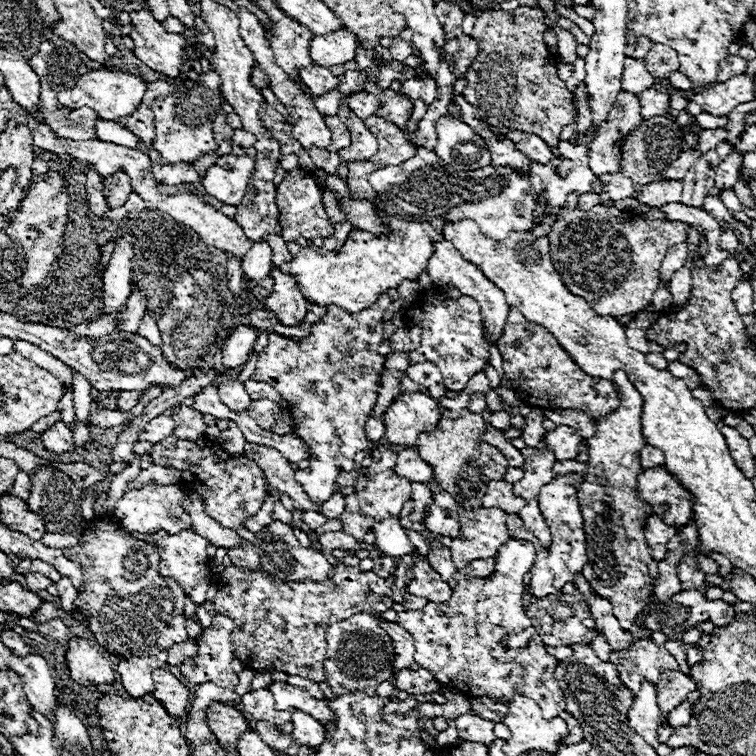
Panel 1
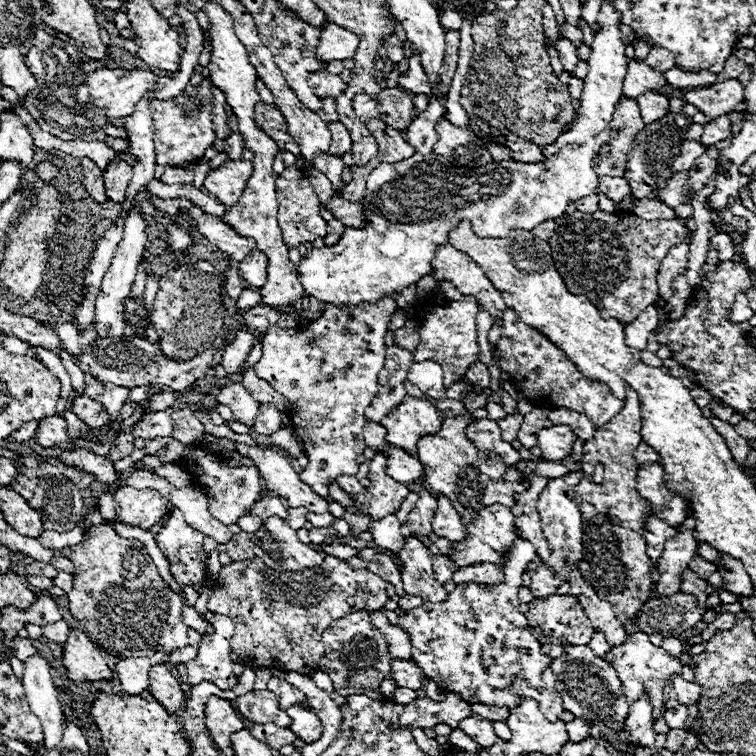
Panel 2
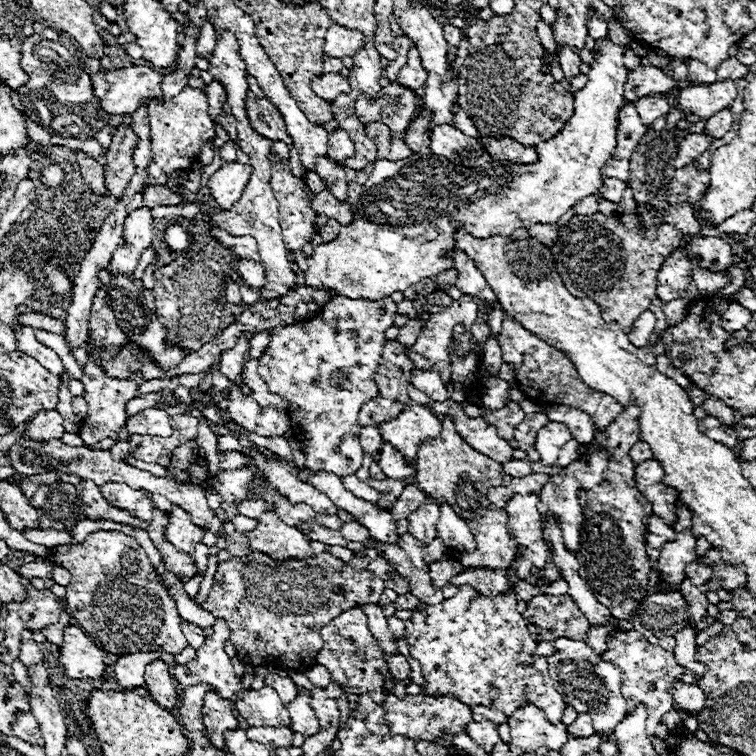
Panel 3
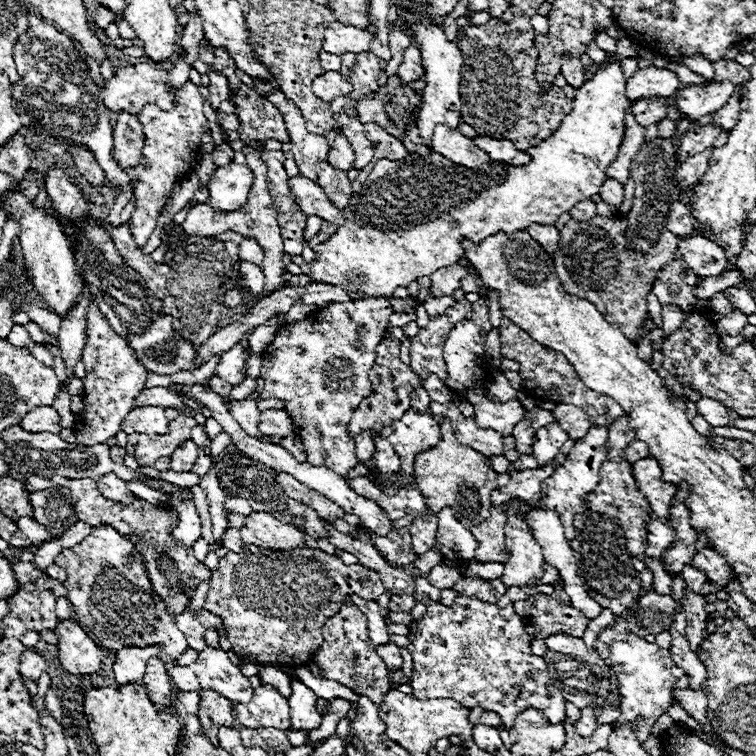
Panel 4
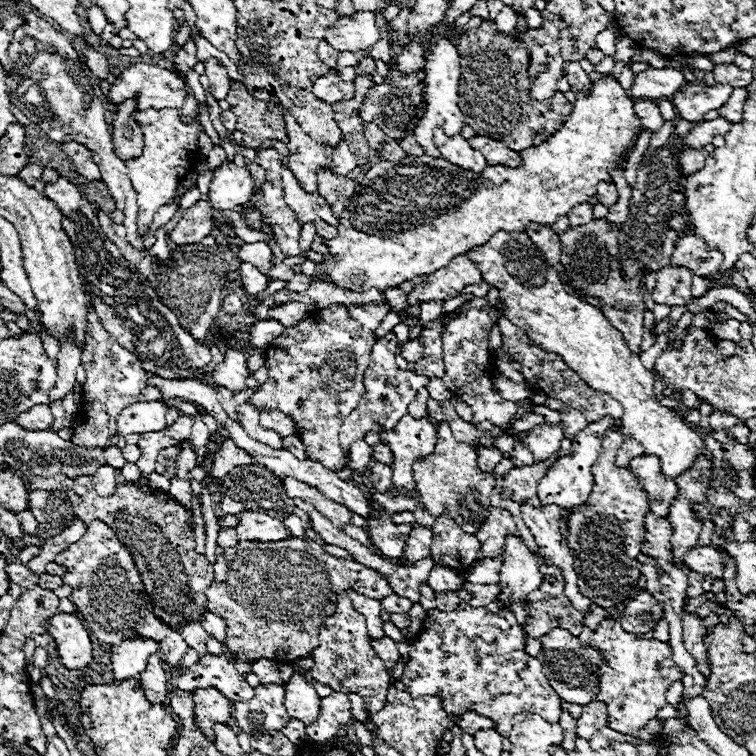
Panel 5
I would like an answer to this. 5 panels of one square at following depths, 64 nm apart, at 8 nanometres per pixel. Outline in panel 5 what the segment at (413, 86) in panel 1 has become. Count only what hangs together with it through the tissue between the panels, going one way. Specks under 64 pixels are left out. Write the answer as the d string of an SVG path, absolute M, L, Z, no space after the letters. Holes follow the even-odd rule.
M412 42L408 44L396 62L396 68L404 74L416 74L424 66L424 44L422 42Z

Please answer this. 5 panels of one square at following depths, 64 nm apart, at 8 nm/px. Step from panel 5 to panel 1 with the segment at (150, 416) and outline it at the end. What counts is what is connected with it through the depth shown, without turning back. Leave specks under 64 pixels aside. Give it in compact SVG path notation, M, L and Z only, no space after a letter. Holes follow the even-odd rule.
M160 414L156 416L156 420L150 420L148 426L144 428L144 432L138 436L140 442L152 442L152 444L158 444L162 442L164 438L172 436L174 432L174 420L166 414Z

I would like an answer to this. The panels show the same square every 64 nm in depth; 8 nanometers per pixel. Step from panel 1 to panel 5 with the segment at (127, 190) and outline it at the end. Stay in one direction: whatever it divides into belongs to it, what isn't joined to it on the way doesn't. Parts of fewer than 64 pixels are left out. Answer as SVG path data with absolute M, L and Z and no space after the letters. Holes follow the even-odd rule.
M132 100L128 104L120 104L116 120L112 124L112 140L114 152L120 160L128 162L142 156L142 130L132 114Z

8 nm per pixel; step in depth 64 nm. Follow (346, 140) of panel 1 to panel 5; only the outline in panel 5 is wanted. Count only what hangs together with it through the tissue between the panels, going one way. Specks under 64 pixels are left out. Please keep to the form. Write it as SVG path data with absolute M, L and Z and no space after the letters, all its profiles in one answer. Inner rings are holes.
M340 140L338 146L332 150L330 168L340 176L346 176L348 172L352 172L356 168L356 156L350 152L346 140Z

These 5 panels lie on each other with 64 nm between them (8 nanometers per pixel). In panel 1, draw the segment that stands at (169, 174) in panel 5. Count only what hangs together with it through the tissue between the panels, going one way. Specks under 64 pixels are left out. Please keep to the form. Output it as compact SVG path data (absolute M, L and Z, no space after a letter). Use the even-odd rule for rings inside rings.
M214 70L202 72L198 80L184 80L170 96L156 98L152 104L154 120L156 120L156 138L154 148L162 154L162 164L178 164L196 162L202 154L216 150L216 140L212 132L212 120L222 112L222 104L226 102L220 90L220 76ZM130 236L124 238L122 244L114 250L114 256L104 272L104 310L108 314L120 312L130 294L130 256L132 248L128 248Z

